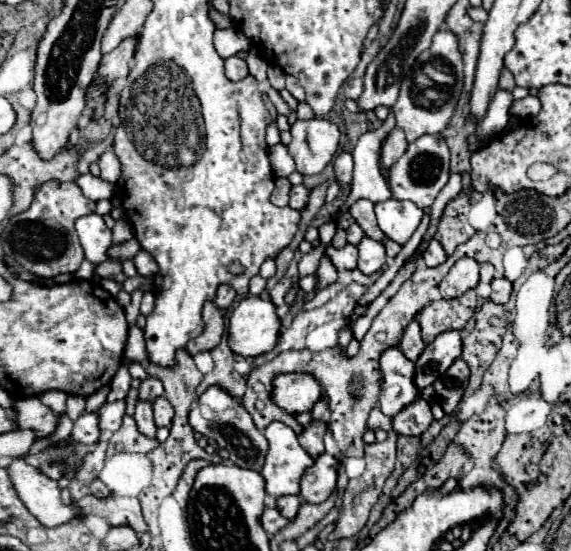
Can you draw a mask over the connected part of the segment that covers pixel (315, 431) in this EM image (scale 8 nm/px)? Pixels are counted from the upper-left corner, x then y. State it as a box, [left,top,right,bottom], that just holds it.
[298,422,326,460]

